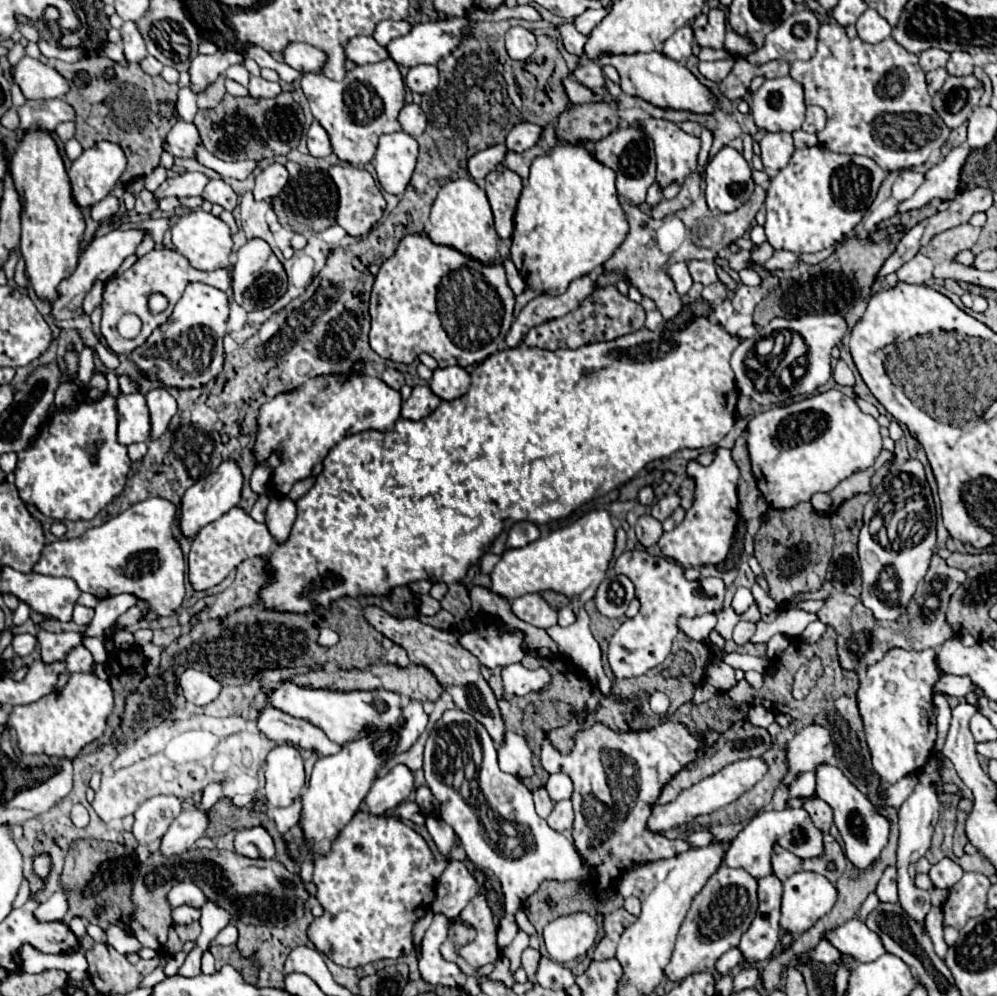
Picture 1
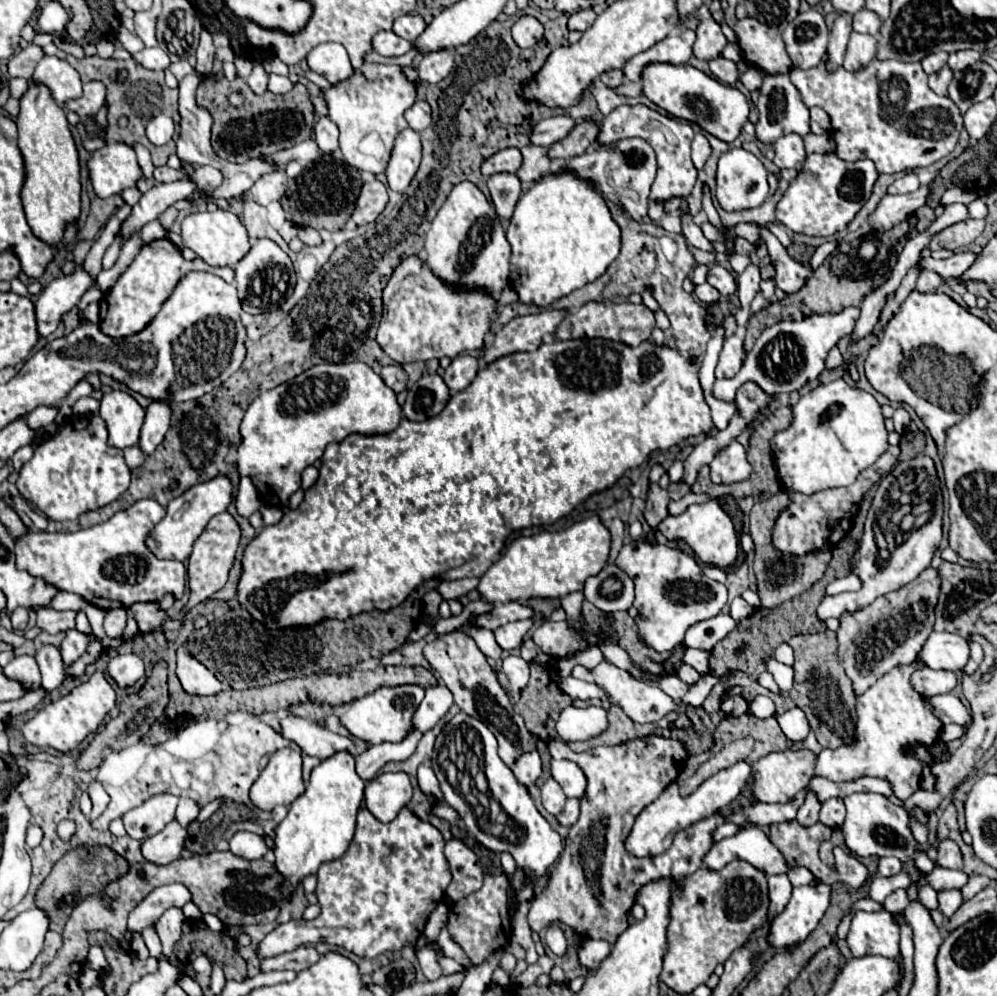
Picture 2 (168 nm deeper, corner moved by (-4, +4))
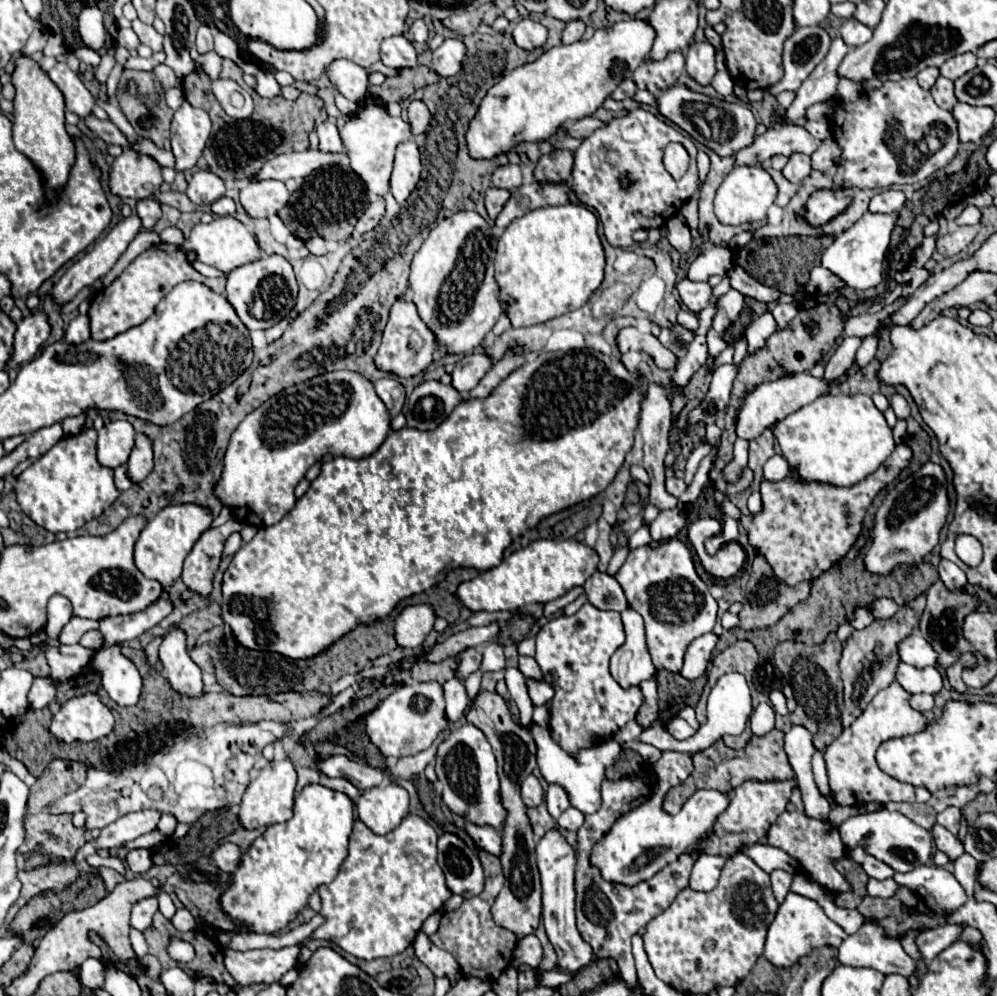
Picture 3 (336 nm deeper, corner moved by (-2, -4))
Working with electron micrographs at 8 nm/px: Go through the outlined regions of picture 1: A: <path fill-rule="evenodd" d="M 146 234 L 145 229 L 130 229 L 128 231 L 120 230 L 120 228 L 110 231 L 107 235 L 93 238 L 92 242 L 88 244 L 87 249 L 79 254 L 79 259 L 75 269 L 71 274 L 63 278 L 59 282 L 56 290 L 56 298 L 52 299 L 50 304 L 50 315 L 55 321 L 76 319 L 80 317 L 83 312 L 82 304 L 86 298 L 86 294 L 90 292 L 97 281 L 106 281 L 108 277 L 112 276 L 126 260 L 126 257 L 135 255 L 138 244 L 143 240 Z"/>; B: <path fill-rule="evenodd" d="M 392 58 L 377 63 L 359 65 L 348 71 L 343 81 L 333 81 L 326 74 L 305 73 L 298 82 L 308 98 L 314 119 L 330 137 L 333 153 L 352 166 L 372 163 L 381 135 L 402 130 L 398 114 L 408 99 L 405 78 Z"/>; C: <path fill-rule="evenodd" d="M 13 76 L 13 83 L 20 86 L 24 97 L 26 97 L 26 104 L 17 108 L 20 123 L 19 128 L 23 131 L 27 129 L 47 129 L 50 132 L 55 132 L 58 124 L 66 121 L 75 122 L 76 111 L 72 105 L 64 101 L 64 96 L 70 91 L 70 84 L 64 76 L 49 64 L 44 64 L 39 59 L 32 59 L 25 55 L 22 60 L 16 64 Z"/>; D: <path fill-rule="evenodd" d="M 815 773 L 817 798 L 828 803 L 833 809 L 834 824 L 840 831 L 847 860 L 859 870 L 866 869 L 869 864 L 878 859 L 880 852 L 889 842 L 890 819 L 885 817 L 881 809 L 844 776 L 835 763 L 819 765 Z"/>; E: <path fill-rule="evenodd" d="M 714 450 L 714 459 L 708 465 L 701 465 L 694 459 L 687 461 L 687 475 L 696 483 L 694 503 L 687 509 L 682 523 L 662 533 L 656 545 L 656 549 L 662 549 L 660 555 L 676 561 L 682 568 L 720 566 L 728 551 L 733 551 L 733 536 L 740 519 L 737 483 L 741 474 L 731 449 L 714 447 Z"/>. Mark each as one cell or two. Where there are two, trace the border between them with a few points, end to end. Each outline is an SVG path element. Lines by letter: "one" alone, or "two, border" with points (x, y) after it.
A: one
B: one
C: two, border (62, 98), (44, 99), (27, 100)
D: one
E: one

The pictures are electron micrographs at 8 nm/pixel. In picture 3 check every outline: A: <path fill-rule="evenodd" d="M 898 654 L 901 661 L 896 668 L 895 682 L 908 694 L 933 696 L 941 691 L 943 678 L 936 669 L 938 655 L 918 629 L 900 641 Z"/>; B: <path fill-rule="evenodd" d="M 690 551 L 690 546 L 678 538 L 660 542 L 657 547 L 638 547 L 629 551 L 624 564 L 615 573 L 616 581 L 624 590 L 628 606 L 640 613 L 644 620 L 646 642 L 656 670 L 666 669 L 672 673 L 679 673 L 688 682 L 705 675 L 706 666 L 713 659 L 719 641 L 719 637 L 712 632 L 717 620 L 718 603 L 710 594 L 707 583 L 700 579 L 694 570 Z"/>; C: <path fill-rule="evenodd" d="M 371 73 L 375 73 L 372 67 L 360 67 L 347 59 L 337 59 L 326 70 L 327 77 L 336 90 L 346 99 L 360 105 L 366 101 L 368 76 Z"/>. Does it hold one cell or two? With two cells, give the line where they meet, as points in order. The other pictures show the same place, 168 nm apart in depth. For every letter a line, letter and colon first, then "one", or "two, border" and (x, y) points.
A: two, border (901, 659), (903, 662), (918, 668), (929, 665), (935, 667)
B: two, border (711, 632), (701, 634), (686, 648), (679, 672)
C: one

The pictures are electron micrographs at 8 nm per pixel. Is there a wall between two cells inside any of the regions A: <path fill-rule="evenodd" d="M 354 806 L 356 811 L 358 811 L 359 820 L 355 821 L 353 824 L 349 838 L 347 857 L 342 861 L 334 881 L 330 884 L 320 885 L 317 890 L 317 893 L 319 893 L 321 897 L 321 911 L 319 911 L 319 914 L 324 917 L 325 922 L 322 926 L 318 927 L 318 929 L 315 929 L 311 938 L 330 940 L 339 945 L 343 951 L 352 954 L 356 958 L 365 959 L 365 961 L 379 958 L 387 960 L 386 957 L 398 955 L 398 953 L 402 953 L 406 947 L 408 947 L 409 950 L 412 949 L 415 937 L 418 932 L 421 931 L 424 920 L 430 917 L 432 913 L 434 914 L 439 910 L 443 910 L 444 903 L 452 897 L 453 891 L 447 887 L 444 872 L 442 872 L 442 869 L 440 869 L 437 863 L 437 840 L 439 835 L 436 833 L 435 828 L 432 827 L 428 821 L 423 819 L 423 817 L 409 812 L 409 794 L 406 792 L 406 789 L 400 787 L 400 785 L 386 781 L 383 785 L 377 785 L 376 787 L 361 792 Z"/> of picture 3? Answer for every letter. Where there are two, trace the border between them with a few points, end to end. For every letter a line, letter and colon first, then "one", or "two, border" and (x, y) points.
A: two, border (409, 812), (394, 828), (383, 834), (375, 834), (359, 820)

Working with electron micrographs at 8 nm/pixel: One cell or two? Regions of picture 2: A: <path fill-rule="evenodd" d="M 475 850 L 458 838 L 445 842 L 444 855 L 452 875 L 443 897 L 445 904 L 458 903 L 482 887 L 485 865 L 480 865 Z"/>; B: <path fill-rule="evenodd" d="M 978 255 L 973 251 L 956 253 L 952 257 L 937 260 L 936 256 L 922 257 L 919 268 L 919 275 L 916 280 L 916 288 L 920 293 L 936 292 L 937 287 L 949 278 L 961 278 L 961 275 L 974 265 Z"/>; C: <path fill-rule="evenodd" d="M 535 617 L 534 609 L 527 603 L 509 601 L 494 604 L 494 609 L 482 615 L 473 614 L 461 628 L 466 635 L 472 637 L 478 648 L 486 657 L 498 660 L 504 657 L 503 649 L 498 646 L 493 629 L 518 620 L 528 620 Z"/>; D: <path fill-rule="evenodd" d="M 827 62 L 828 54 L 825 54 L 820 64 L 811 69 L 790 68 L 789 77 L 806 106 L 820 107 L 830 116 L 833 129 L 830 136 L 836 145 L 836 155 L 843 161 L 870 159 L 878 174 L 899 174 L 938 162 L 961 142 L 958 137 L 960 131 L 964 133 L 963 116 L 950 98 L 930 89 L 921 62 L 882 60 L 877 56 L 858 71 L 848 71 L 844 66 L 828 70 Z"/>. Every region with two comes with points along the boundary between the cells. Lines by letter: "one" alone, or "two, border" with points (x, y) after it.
A: one
B: two, border (919, 263), (926, 268), (934, 270), (944, 280)
C: two, border (478, 615), (474, 622), (492, 630)
D: one

